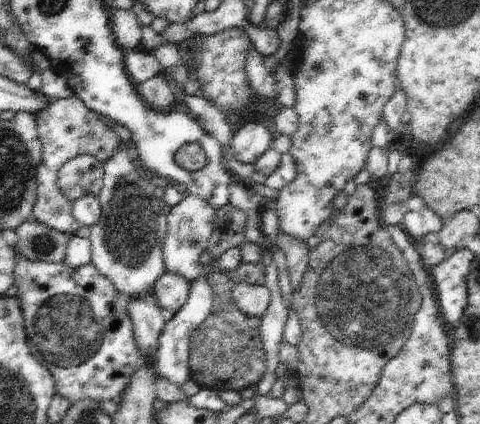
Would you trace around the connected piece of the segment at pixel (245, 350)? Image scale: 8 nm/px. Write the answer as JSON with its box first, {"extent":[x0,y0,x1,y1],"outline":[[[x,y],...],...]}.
{"extent":[190,261,266,395],"outline":[[[262,261],[256,265],[242,263],[234,271],[212,271],[208,273],[206,281],[208,287],[212,289],[214,297],[220,295],[224,297],[222,301],[216,301],[210,315],[206,317],[208,323],[200,323],[196,331],[190,335],[190,381],[198,385],[198,389],[210,389],[210,391],[236,391],[242,395],[252,393],[256,385],[264,379],[266,373],[266,355],[264,355],[264,345],[262,345],[262,335],[260,335],[260,317],[248,317],[244,311],[238,307],[232,307],[232,301],[228,299],[234,287],[246,289],[246,287],[262,287],[266,279],[266,271],[262,267]]]}

